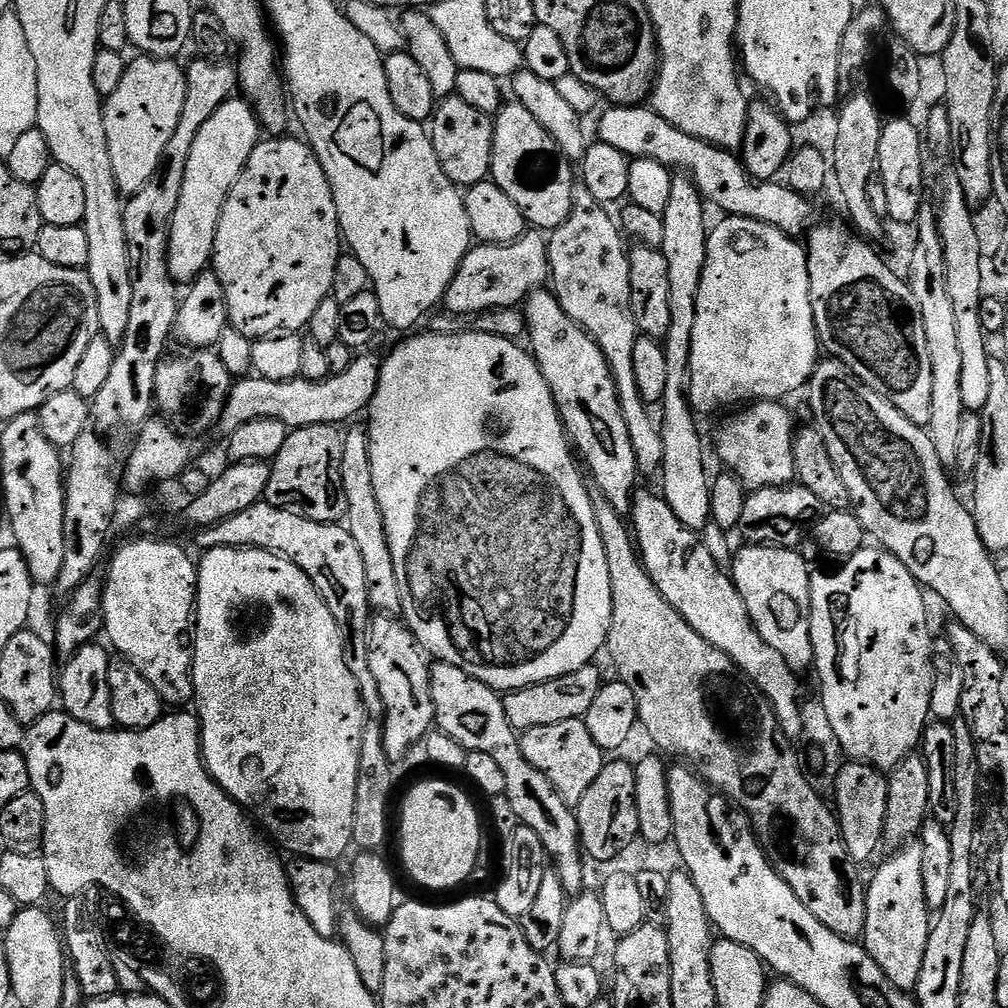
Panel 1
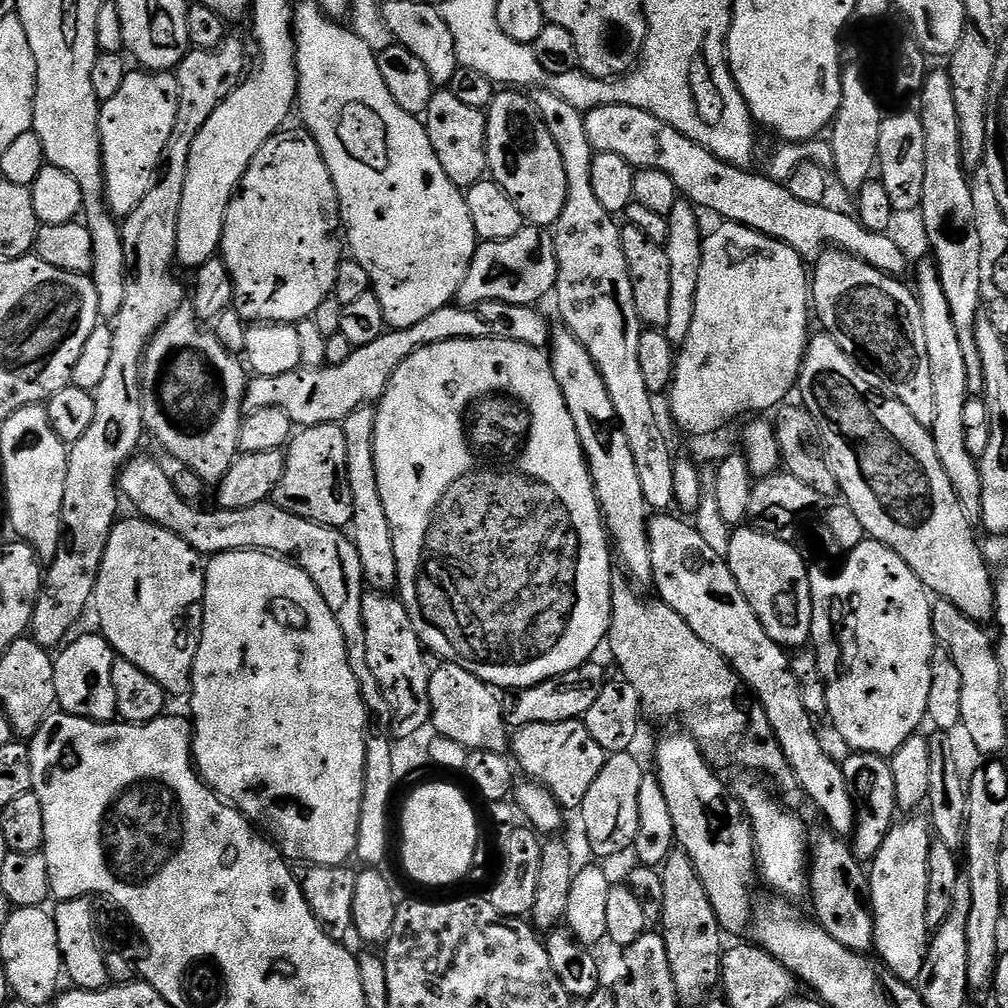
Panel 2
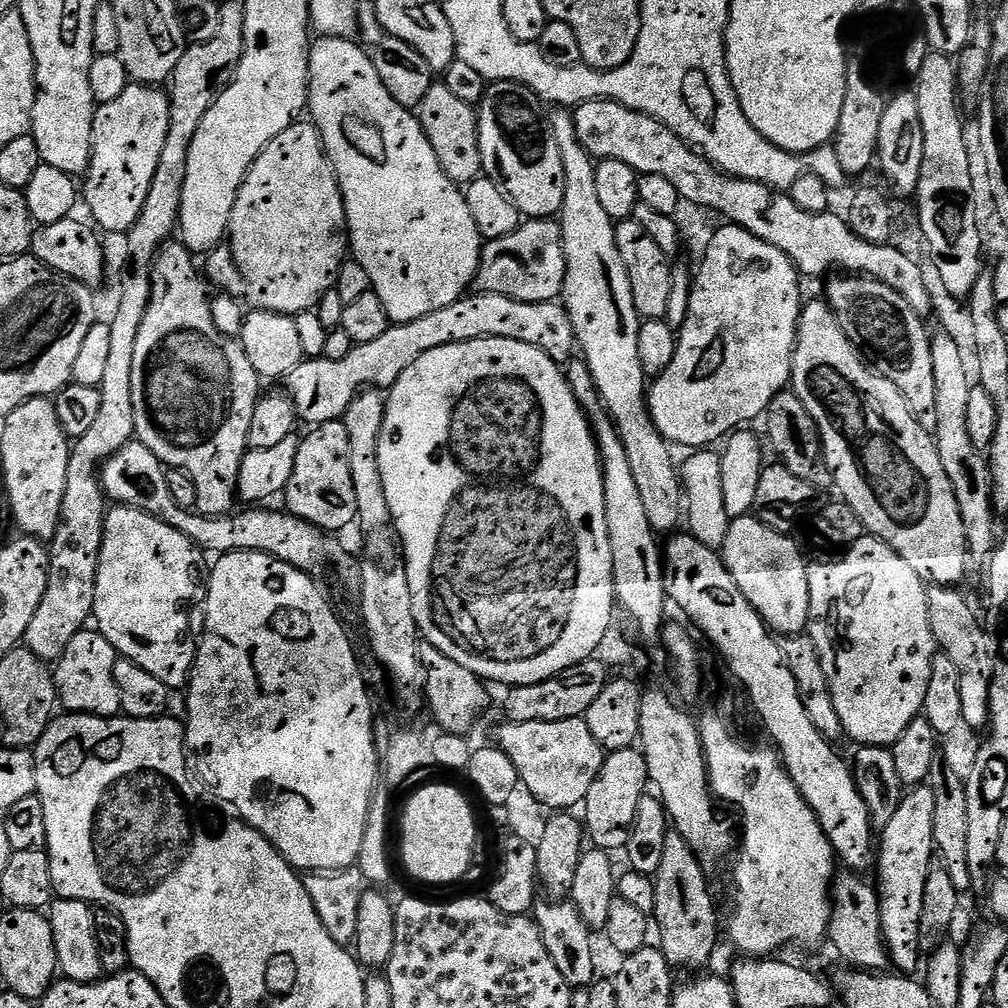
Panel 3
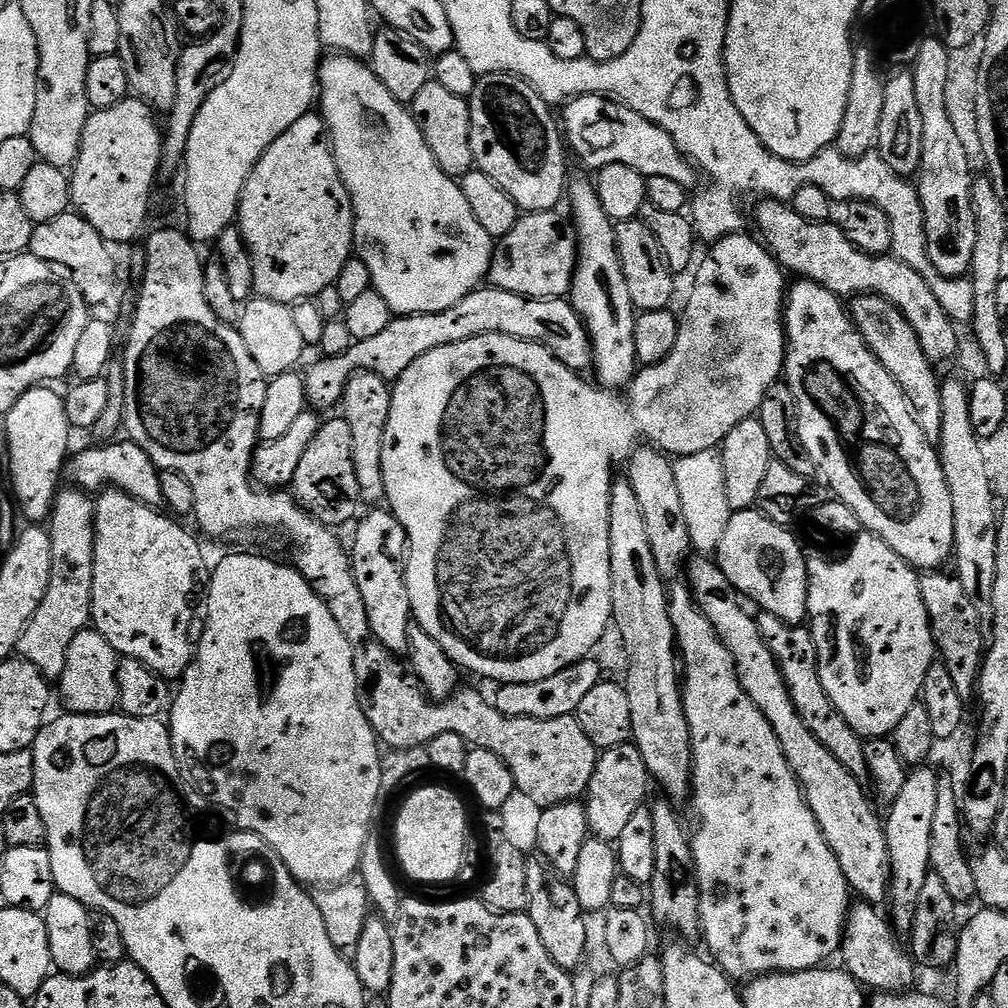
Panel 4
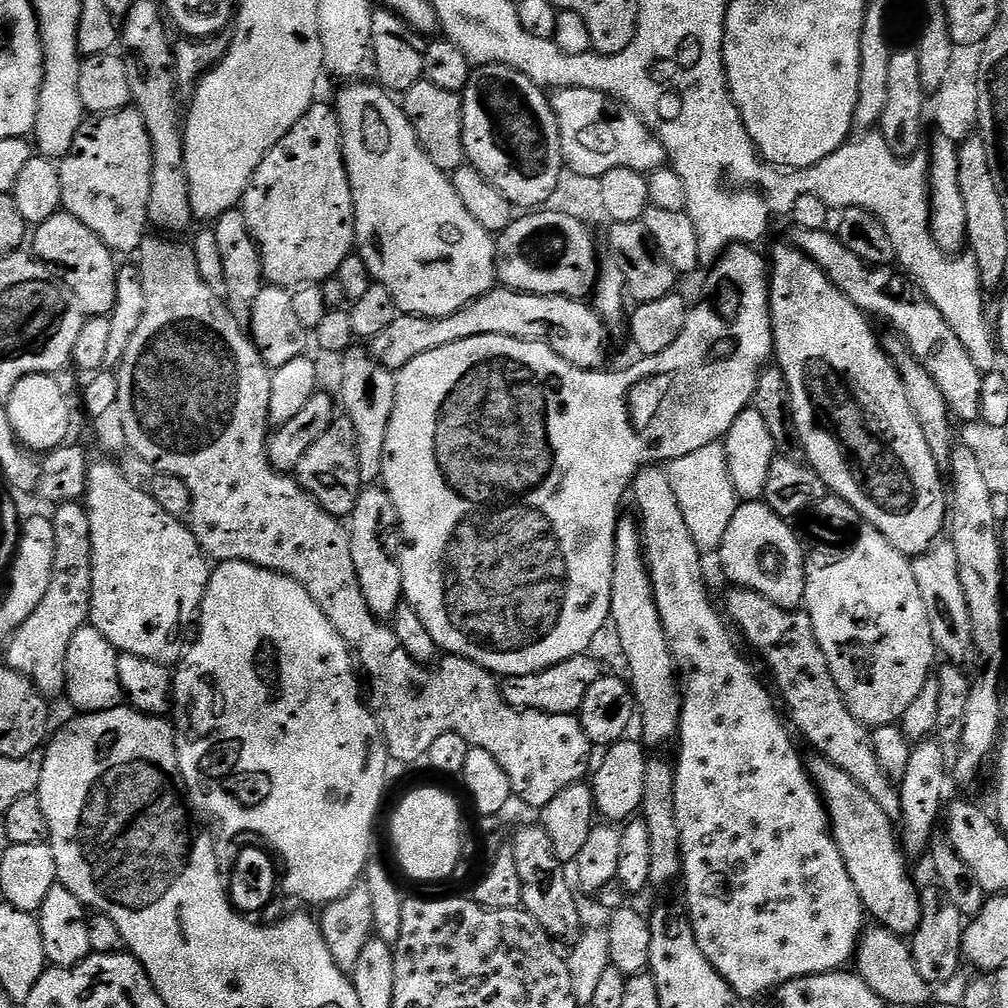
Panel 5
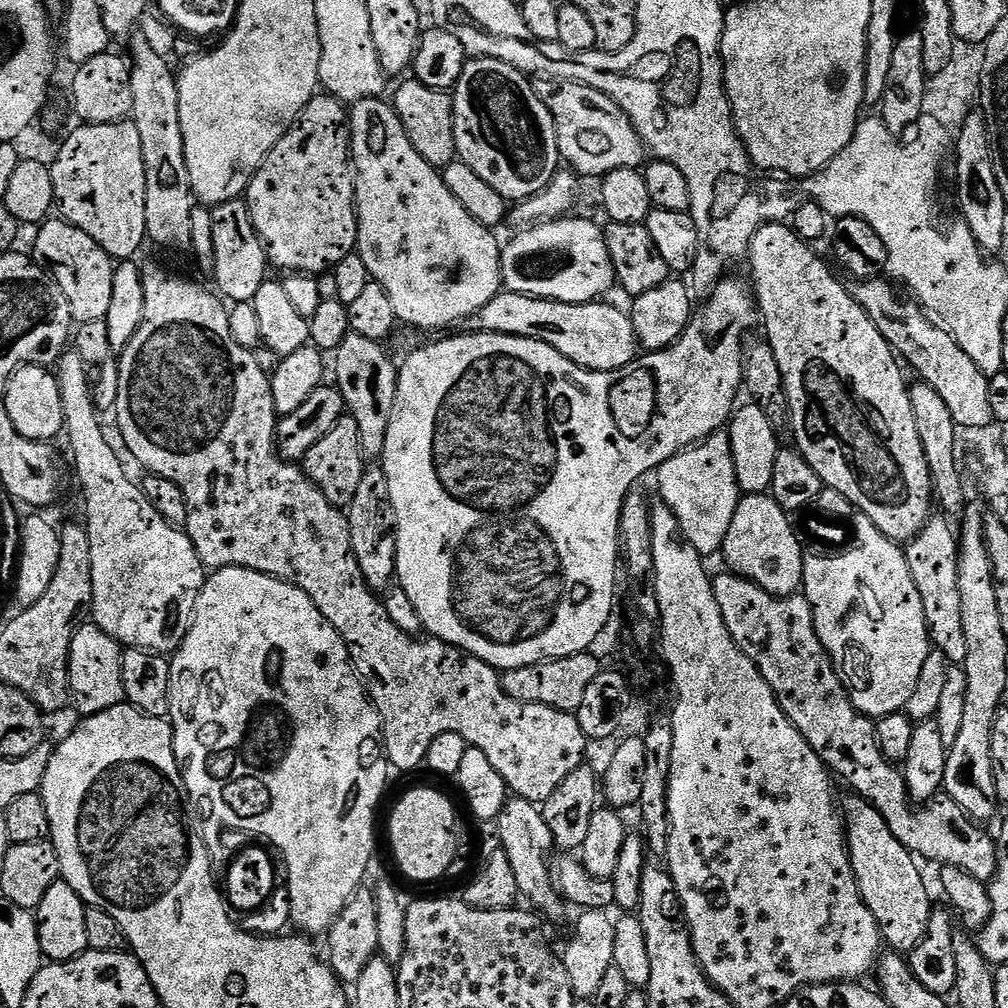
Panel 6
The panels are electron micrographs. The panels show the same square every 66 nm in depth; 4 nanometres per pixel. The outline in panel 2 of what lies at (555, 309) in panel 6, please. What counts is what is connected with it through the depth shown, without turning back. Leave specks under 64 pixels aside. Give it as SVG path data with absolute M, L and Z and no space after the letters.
M482 302L473 308L462 308L455 303L446 305L442 310L422 318L415 326L385 330L374 342L361 348L353 348L350 358L337 368L305 368L303 366L290 370L290 374L273 376L253 375L248 381L244 395L245 413L277 408L292 419L293 425L300 428L322 426L323 424L340 424L354 410L375 405L384 397L394 370L418 350L431 344L447 340L505 340L522 342L541 350L550 344L550 327L548 320L540 313L539 307L531 304L511 304L510 302Z

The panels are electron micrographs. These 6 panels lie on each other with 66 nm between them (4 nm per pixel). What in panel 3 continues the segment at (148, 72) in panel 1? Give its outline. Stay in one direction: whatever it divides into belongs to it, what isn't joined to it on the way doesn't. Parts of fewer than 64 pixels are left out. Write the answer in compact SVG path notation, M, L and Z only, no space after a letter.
M132 82L114 102L97 107L92 157L82 180L82 200L88 203L97 229L126 234L138 222L146 194L150 194L150 182L154 182L154 170L158 170L166 130L170 130L170 102L163 87Z

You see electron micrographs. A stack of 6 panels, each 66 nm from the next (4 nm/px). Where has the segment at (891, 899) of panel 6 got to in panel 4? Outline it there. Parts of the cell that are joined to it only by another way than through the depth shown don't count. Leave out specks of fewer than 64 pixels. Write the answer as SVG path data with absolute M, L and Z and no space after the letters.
M692 558L687 561L687 586L702 614L706 614L720 635L726 650L730 650L744 692L750 694L770 726L774 726L774 734L778 734L778 742L782 742L782 752L786 754L790 770L796 775L810 810L814 810L814 818L818 818L818 826L830 850L834 850L838 866L842 866L842 874L849 889L855 895L857 892L861 901L883 905L883 900L885 903L890 896L892 871L888 861L884 820L872 805L873 797L868 797L860 785L863 783L852 776L850 770L846 770L846 766L842 766L842 762L838 762L838 758L834 758L834 754L830 754L830 750L826 750L826 746L822 746L822 742L810 734L810 730L806 730L798 710L794 710L794 702L788 693L788 684L780 664L758 630L756 616L744 612L745 601L726 578L726 574L722 574L719 564L708 558L696 559L700 560Z

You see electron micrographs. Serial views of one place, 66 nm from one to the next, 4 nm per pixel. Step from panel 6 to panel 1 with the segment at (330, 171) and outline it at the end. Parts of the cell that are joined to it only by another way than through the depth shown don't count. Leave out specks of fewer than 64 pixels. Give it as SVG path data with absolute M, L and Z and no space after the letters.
M264 138L250 154L238 182L230 190L218 218L211 271L222 282L228 323L255 342L265 336L296 334L307 329L314 310L332 294L334 266L342 254L342 233L330 182L303 139Z

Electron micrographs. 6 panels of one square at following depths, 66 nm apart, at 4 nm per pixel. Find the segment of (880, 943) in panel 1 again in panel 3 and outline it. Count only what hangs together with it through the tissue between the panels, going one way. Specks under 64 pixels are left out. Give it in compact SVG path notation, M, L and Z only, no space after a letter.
M916 786L900 797L894 818L890 818L888 825L879 833L878 855L874 860L874 873L880 879L878 891L884 944L888 948L891 967L900 974L915 973L912 971L922 964L922 894L926 891L926 874L934 864L933 842L934 790L931 786Z

